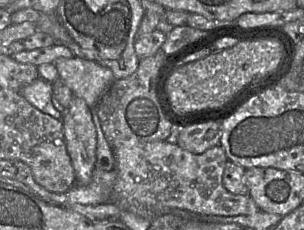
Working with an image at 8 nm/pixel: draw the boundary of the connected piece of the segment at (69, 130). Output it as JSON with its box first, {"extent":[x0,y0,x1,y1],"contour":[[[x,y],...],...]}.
{"extent":[62,96,96,185],"contour":[[[73,96],[68,110],[62,115],[62,124],[66,150],[75,171],[75,184],[87,185],[92,179],[96,162],[96,130],[91,109],[82,98]]]}

